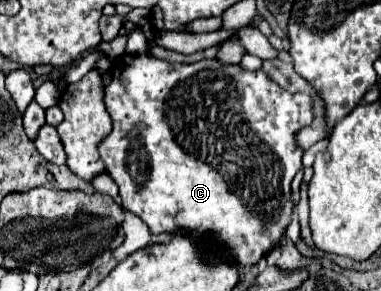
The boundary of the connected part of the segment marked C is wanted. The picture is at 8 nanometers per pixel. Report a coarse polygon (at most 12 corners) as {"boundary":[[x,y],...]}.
{"boundary":[[112,64],[124,210],[240,268],[284,244],[304,92]]}

